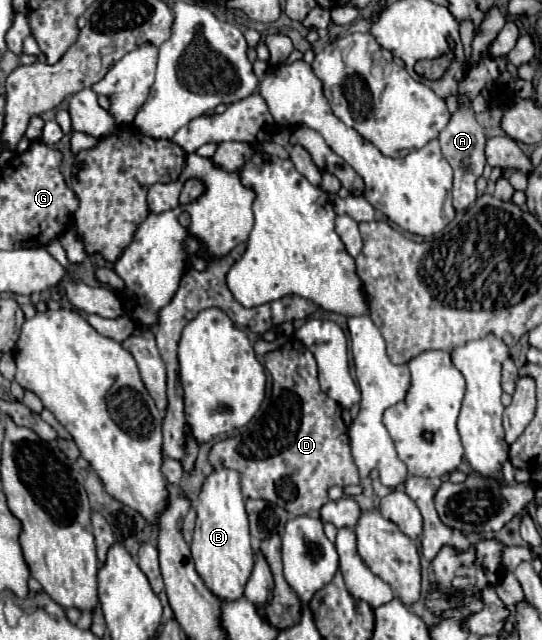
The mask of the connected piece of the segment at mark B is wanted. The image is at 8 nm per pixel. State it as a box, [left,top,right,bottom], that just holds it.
[191,468,253,600]

